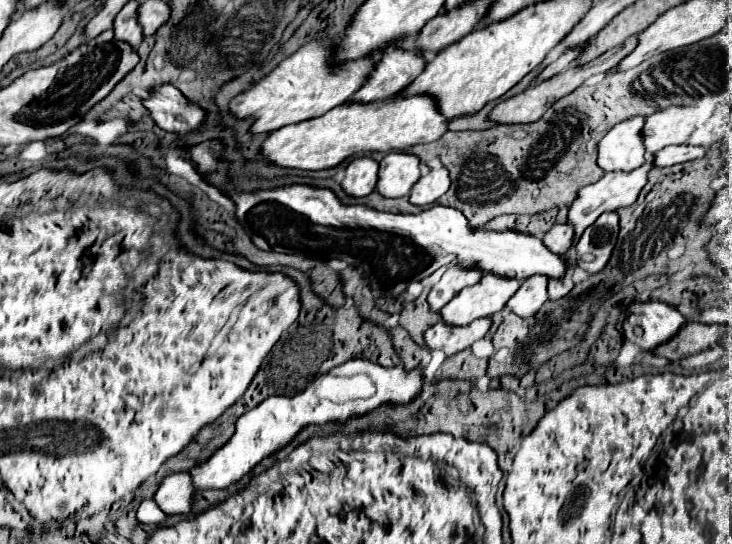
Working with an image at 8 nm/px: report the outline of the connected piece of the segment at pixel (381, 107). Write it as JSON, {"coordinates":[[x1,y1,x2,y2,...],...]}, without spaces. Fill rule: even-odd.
{"coordinates":[[431,94,393,96,383,102,345,102,323,116,283,126,269,134,263,142,263,156,279,166,301,170,333,168,349,156,365,152,403,150,407,146,439,140,449,130,449,118,439,114,437,102]]}

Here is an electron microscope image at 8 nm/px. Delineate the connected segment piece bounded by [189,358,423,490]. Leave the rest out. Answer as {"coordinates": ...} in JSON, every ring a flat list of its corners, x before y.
{"coordinates":[[351,358,351,362,343,362,339,366,335,366,333,370,329,370,327,374,319,376,307,390,303,390,297,396,269,396,267,400,263,400,259,406,255,406,253,410,245,412,237,424,235,424,235,432,233,436,215,450,215,454,211,458,207,458,205,462,193,466,189,470,193,486,197,490,207,490,207,488,227,488,229,484,241,480,255,464,259,464,265,456,269,456,271,452,283,448,303,426,307,424,325,424,329,420,339,420,345,422,347,418,355,416,355,414,367,414,371,410,375,410,379,404,407,404,411,402,423,386,423,374,421,370,413,370,411,374,407,374,403,370,403,366,393,366,393,368,385,368,379,366,375,362,367,362,365,358]]}

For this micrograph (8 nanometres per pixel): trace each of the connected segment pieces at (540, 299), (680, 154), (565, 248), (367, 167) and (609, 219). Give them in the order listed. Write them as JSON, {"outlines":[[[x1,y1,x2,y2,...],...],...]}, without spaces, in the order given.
{"outlines":[[[539,274,523,280,523,286,507,302,511,312,521,318,531,318,531,314,537,314,539,308,547,302,547,282,549,278,543,278]],[[679,144,679,146,667,146,659,150,653,158,655,166,673,166,689,160,703,158,707,154,709,146,691,146,691,144]],[[555,224,543,238,543,244,555,254,567,254,573,246,573,226,571,224]],[[363,156,363,158,353,158,347,166,347,174,341,182,343,190,351,196,367,196,375,190,377,186,377,170,379,162]],[[617,212,601,214,579,238,577,242,577,266,589,274,605,270,611,260,615,242,619,234]]]}

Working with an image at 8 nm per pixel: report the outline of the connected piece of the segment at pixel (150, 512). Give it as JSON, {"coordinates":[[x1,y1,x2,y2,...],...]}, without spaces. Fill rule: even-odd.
{"coordinates":[[143,500,141,506,137,508,137,520,141,524,159,524,163,522,167,516,157,508,157,504,153,500]]}

